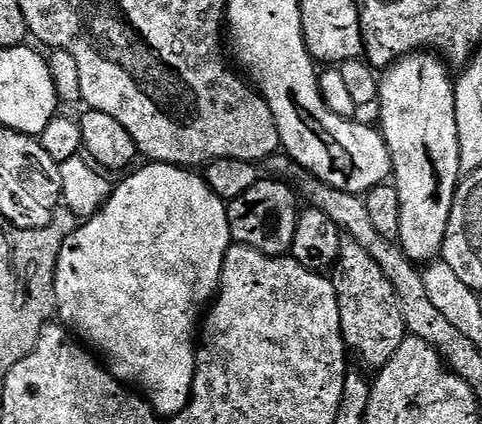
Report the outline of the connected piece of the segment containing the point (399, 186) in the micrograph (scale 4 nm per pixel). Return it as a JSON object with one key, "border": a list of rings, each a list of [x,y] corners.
{"border":[[[413,52],[393,62],[387,67],[388,75],[380,78],[378,129],[392,157],[394,185],[402,204],[398,244],[417,264],[427,264],[443,251],[456,187],[462,177],[458,120],[454,116],[456,88],[447,69],[435,53]]]}

